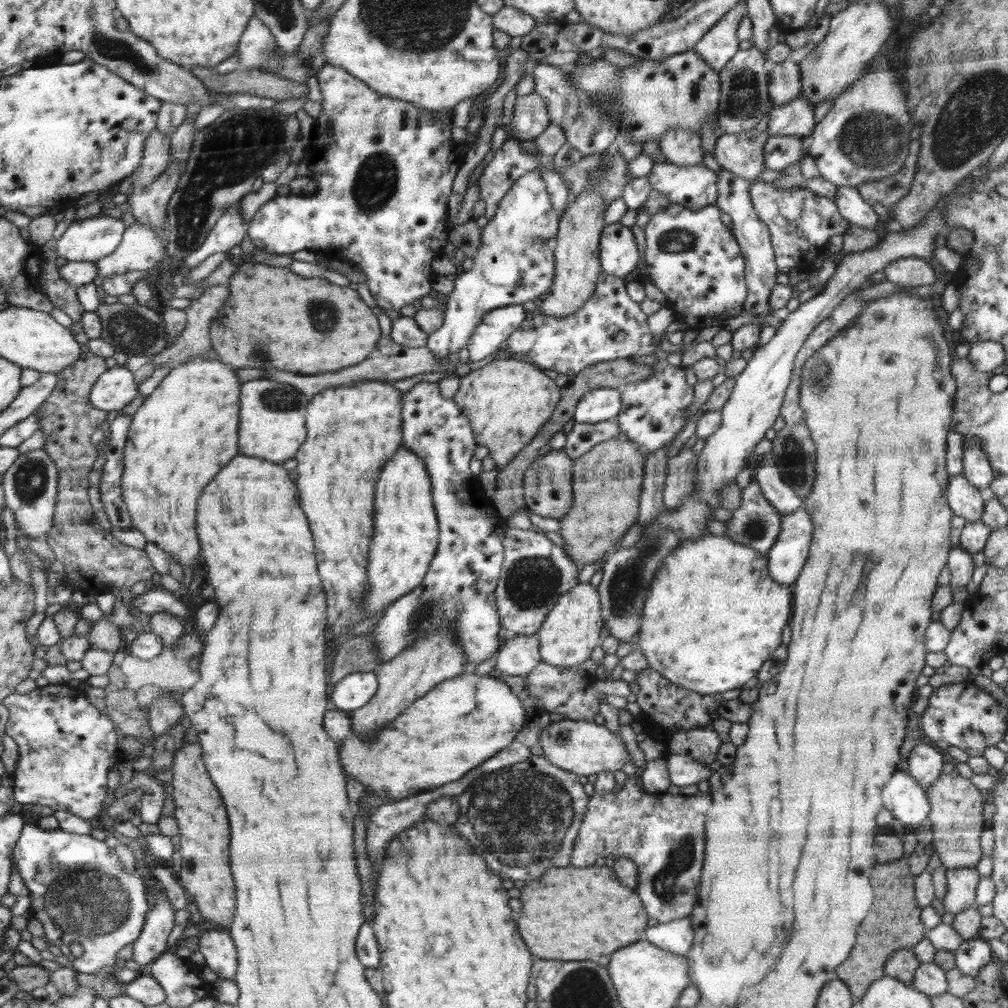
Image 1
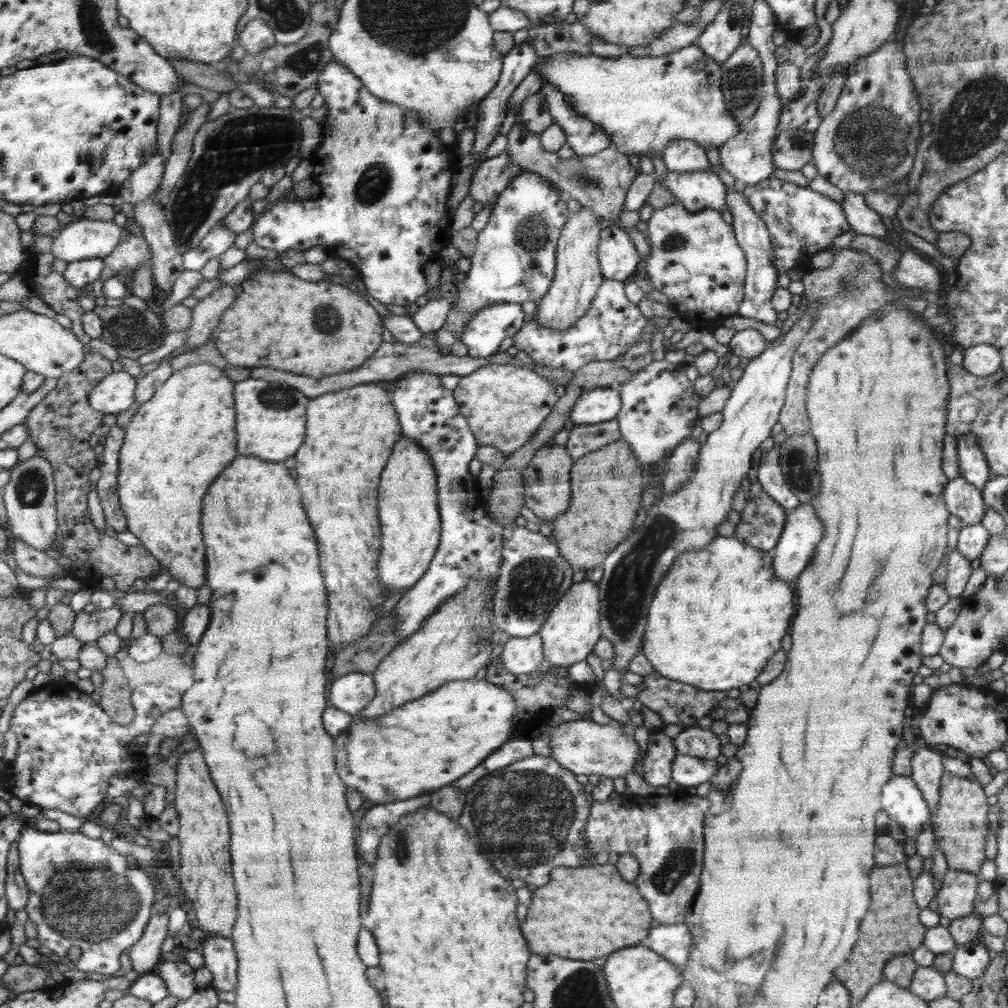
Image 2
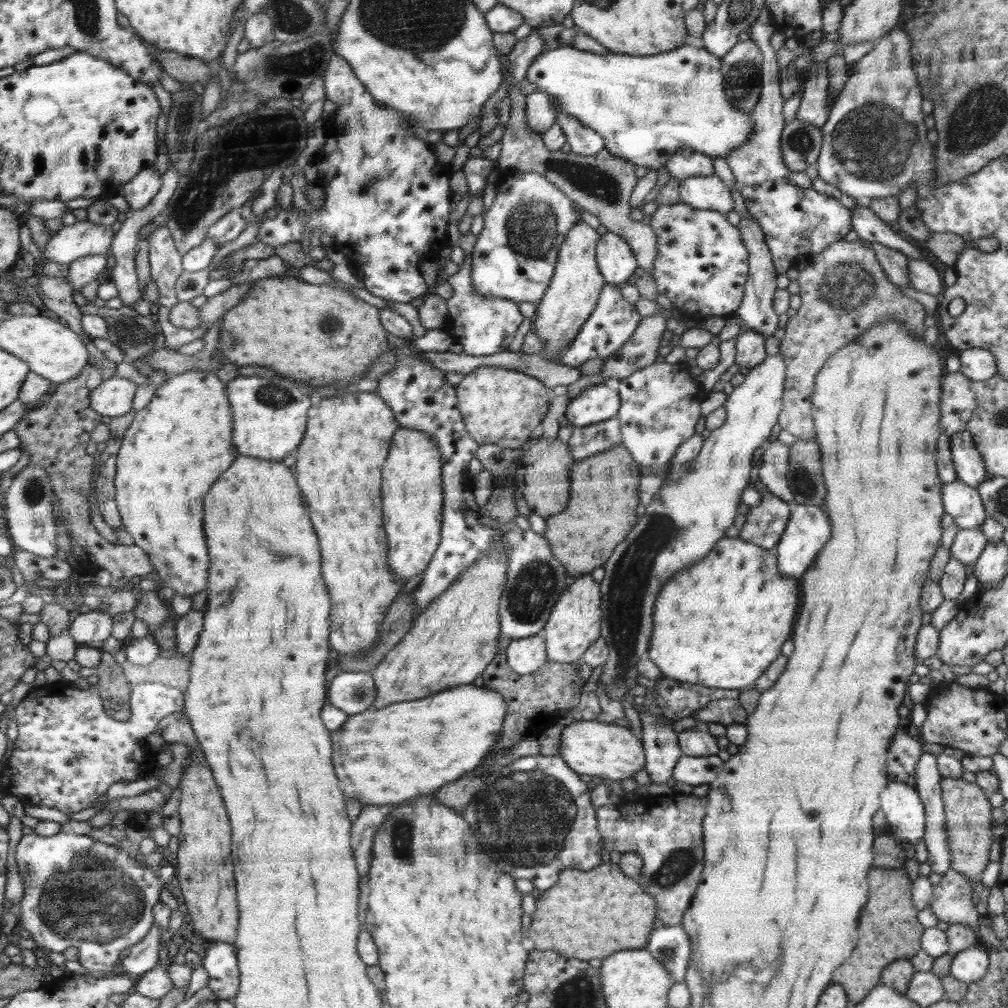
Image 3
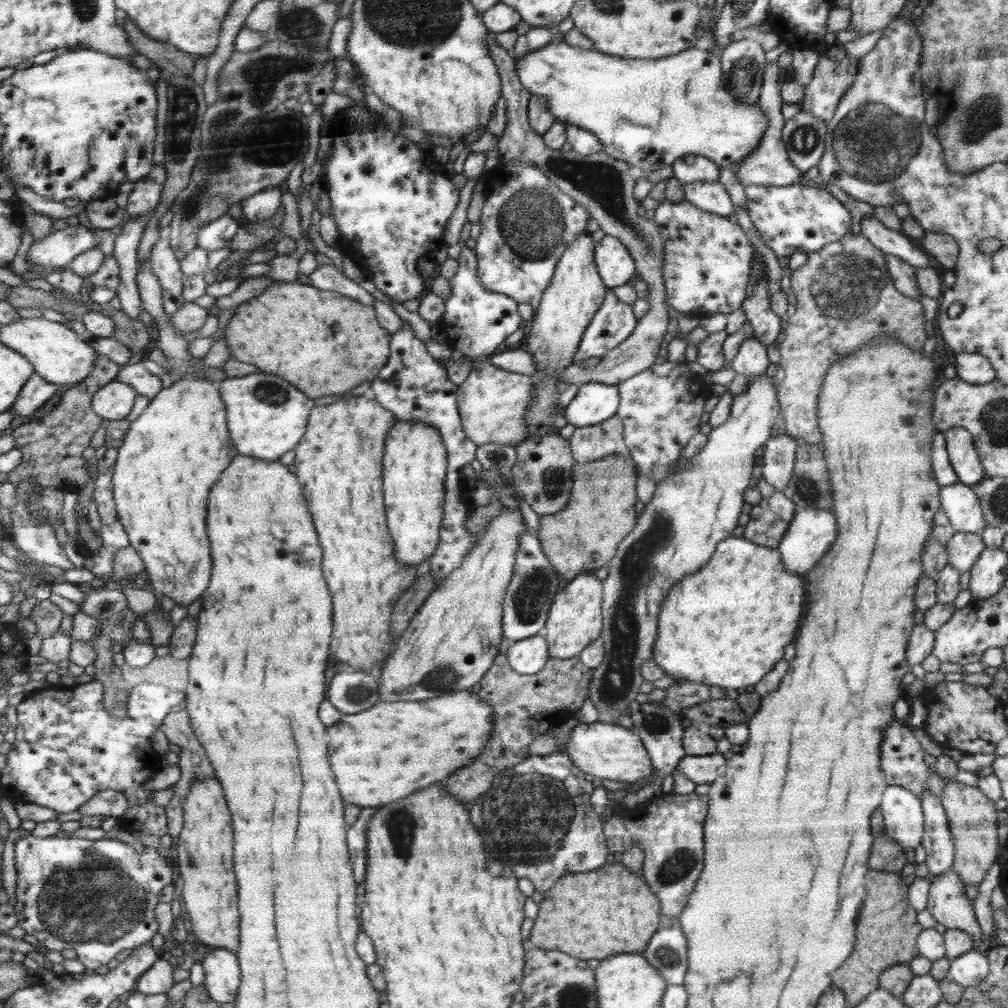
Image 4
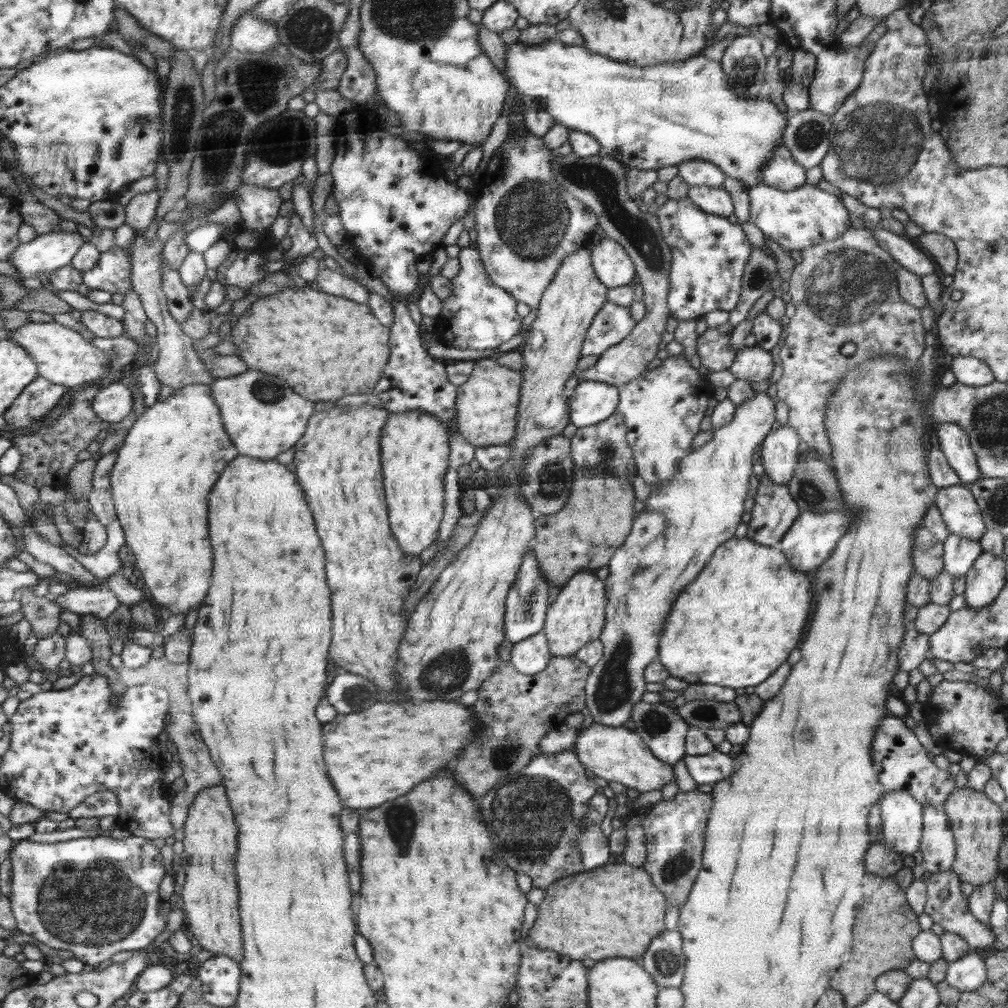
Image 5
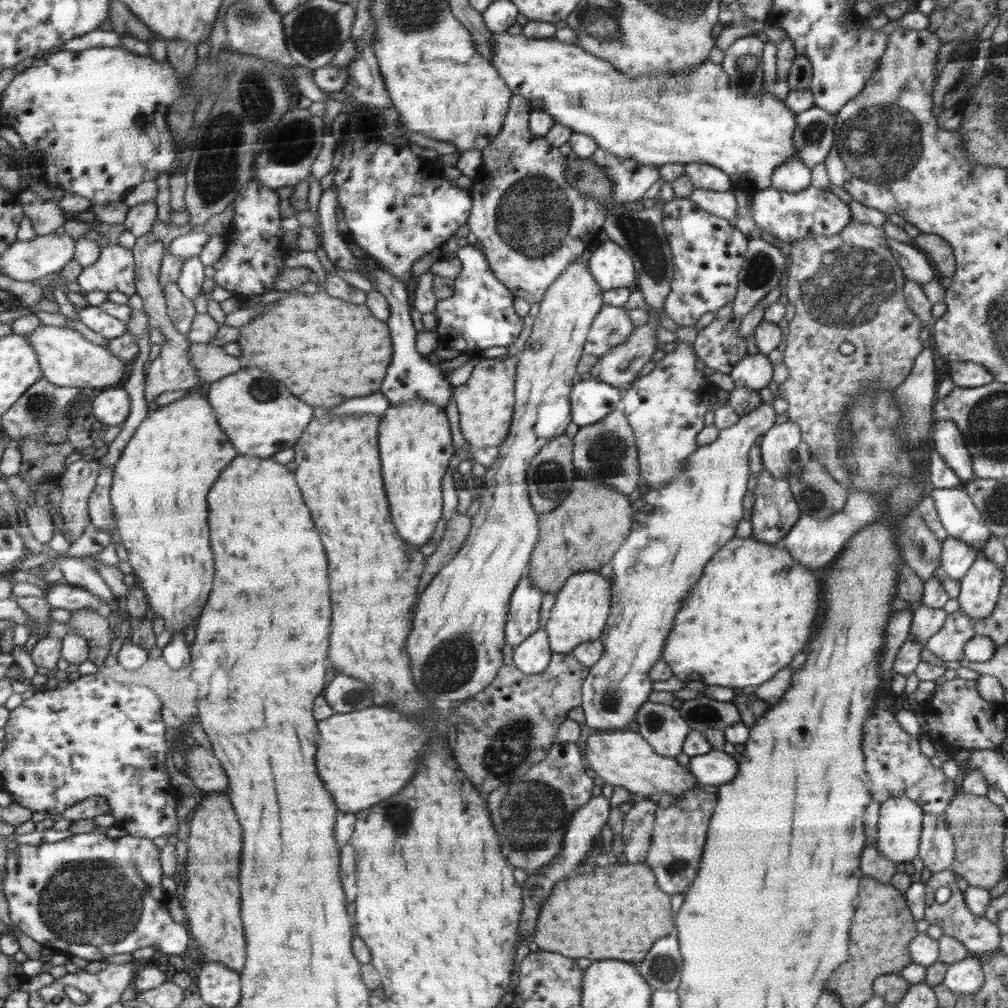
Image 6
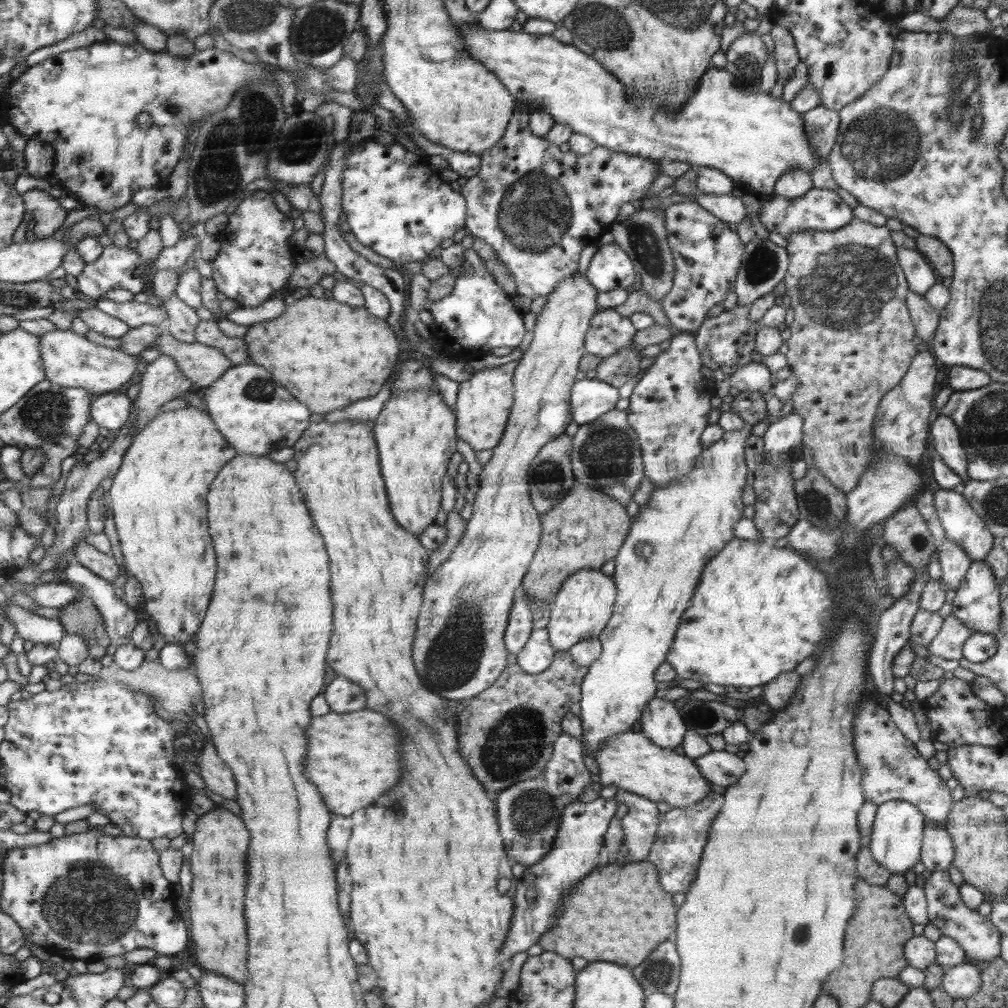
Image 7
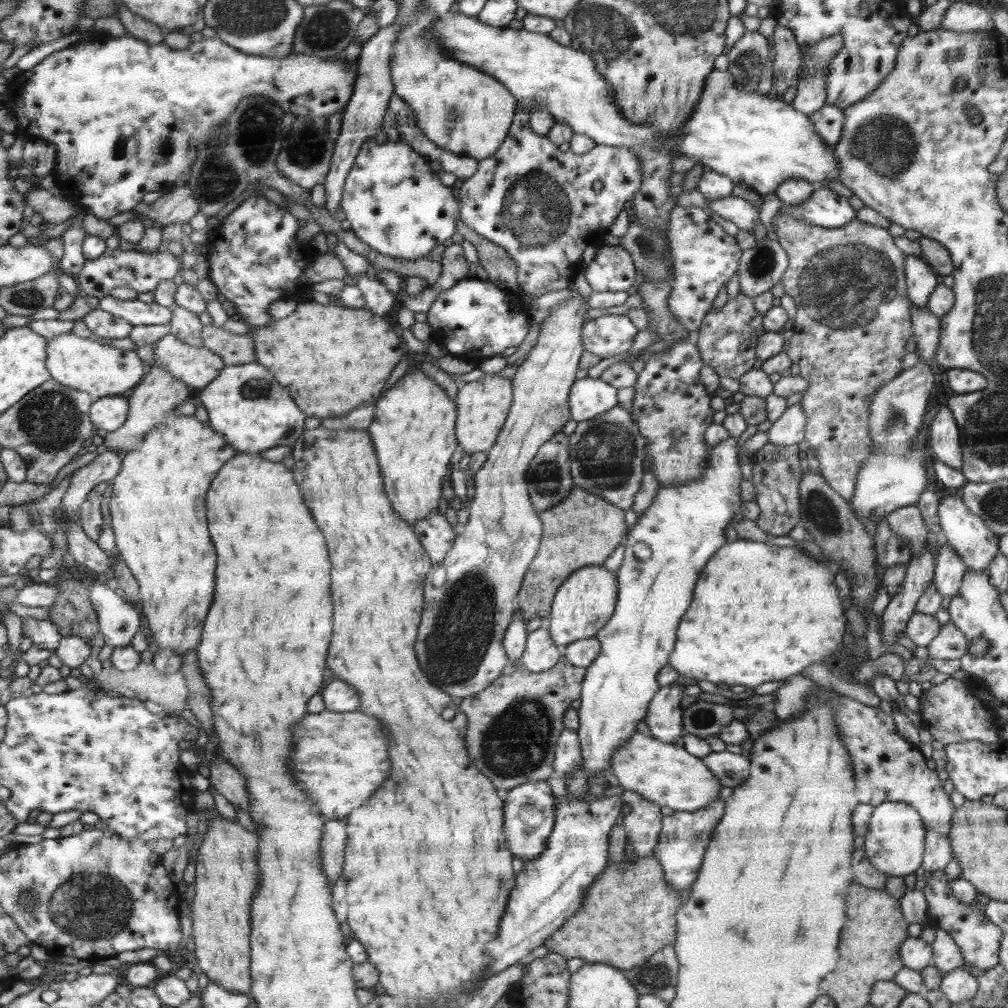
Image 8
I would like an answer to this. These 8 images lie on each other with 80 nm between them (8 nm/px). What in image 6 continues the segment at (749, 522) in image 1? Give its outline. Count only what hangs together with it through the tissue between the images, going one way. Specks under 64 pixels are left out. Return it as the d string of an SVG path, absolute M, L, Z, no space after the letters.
M765 468L756 474L756 484L753 491L756 495L754 506L751 509L752 538L758 542L777 545L791 533L791 528L802 516L795 498L792 498L789 478L777 479Z

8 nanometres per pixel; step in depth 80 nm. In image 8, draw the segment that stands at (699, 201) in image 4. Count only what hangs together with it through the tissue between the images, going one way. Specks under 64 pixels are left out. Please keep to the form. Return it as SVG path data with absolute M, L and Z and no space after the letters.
M730 195L718 200L707 200L707 203L718 216L731 220L745 234L751 234L759 220L759 208L745 198Z

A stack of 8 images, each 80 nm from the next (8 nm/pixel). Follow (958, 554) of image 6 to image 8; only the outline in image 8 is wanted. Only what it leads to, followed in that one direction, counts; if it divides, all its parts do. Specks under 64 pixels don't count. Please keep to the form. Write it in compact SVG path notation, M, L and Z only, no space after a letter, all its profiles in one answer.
M943 543L938 551L937 563L935 563L935 571L933 574L935 589L943 598L957 594L957 590L962 584L966 571L966 565L957 555L957 552Z

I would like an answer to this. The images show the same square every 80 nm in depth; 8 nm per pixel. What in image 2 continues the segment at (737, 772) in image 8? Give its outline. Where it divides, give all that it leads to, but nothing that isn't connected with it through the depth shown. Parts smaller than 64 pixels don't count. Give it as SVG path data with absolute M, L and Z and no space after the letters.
M676 754L672 761L671 778L681 790L689 786L697 787L699 784L709 782L721 767L716 760L704 760L694 756Z

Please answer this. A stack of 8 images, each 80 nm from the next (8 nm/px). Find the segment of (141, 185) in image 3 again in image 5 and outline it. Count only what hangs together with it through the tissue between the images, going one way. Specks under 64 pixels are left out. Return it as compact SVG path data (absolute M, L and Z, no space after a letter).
M156 187L152 192L133 196L125 206L125 223L132 230L146 230L155 219L159 199Z

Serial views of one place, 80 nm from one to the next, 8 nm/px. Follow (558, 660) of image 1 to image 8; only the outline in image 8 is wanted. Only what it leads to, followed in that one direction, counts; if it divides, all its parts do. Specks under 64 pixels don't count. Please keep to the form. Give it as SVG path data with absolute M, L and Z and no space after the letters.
M590 565L579 568L559 586L551 605L551 637L556 646L564 648L571 642L594 637L607 624L616 608L619 584L617 574L602 565Z

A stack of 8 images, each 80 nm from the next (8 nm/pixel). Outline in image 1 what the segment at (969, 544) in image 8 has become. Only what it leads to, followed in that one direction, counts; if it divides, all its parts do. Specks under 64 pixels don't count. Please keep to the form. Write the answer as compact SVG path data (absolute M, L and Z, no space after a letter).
M959 474L949 479L945 497L950 510L967 522L976 522L984 512L986 493Z

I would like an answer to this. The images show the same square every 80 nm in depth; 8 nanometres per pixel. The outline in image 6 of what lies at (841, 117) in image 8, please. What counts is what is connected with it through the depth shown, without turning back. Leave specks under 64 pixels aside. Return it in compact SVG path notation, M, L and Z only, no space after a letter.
M816 106L799 112L796 117L794 134L797 156L809 169L816 164L825 162L828 153L834 148L835 113Z

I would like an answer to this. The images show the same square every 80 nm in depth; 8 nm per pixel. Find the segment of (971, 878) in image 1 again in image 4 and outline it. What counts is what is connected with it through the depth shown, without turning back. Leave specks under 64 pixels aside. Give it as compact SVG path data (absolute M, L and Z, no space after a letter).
M951 869L936 875L930 884L927 909L947 929L963 930L978 947L985 947L987 938L976 920L973 901L965 895L965 886Z

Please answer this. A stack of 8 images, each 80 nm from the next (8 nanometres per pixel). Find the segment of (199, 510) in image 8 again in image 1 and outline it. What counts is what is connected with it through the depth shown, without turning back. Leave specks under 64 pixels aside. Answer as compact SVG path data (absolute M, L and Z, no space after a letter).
M190 360L174 367L132 417L123 448L122 498L131 518L131 528L139 530L146 543L156 545L181 566L198 568L200 542L196 534L196 502L206 484L238 456L238 410L240 390L238 370L214 360Z

